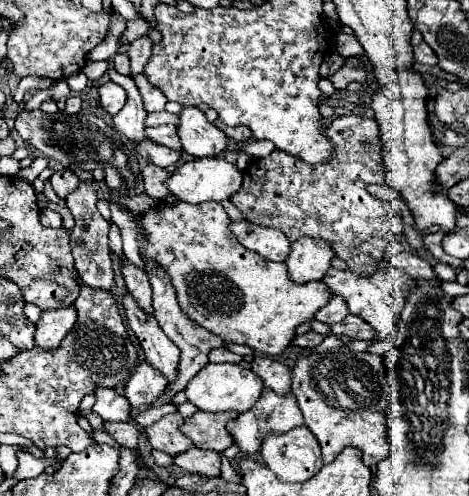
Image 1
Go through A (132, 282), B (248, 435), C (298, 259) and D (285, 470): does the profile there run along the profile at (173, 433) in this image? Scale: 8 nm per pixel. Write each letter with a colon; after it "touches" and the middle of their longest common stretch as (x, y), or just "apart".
A: apart
B: apart
C: apart
D: apart

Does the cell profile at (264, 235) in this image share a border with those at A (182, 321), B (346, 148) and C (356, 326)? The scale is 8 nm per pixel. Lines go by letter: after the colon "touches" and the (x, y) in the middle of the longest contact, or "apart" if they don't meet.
A: apart
B: touches (270, 227)
C: apart

